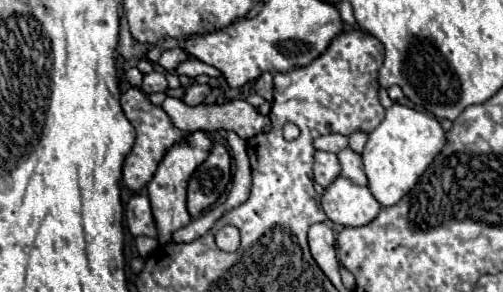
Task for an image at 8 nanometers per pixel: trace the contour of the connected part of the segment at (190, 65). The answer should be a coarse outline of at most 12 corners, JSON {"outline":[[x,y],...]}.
{"outline":[[185,59],[175,69],[177,75],[209,75],[221,73],[197,59]]}

